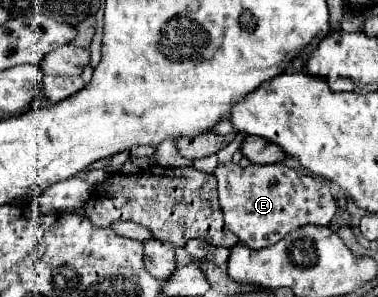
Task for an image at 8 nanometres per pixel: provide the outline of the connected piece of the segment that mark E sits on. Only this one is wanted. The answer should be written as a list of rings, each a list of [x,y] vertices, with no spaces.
[[[223,163],[215,169],[219,203],[225,215],[225,225],[233,231],[241,243],[261,249],[269,247],[287,233],[303,225],[329,225],[337,213],[335,199],[329,185],[313,177],[311,173],[289,169],[281,163],[275,165],[249,165],[239,167],[235,163]]]

